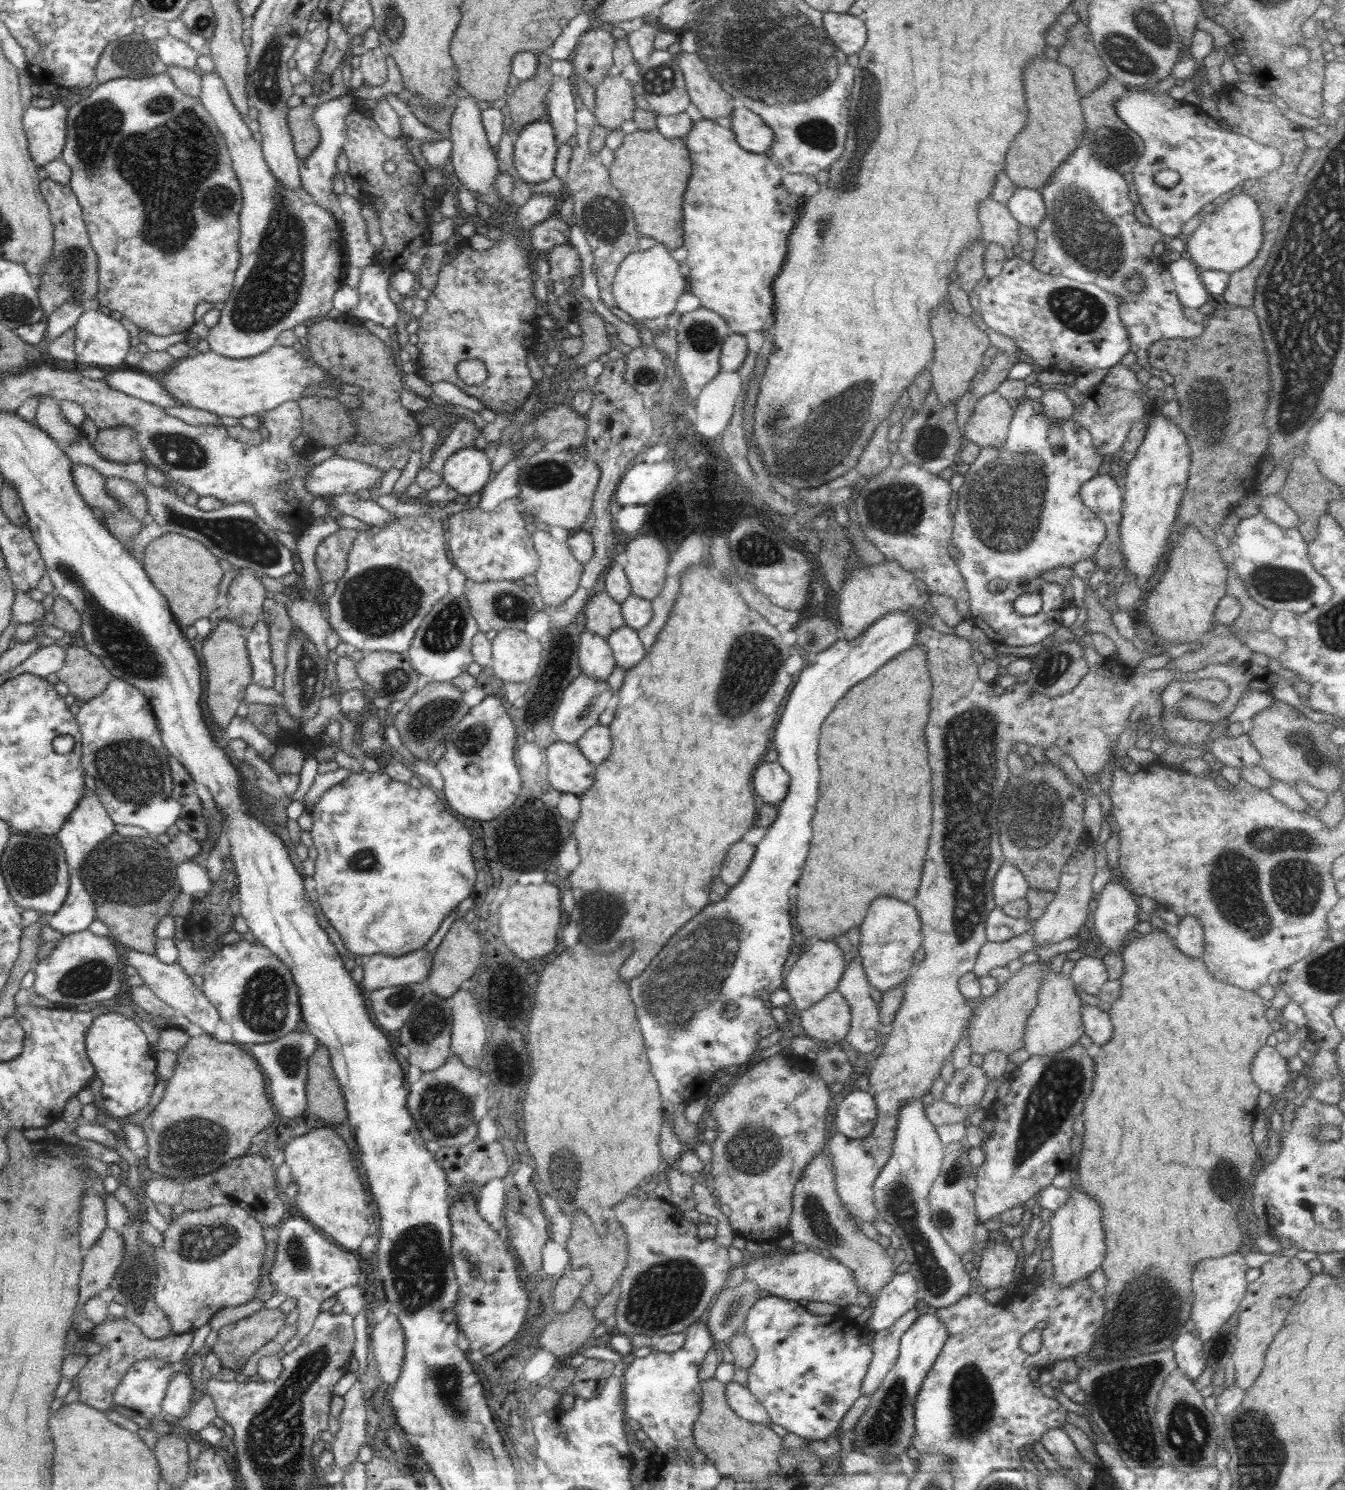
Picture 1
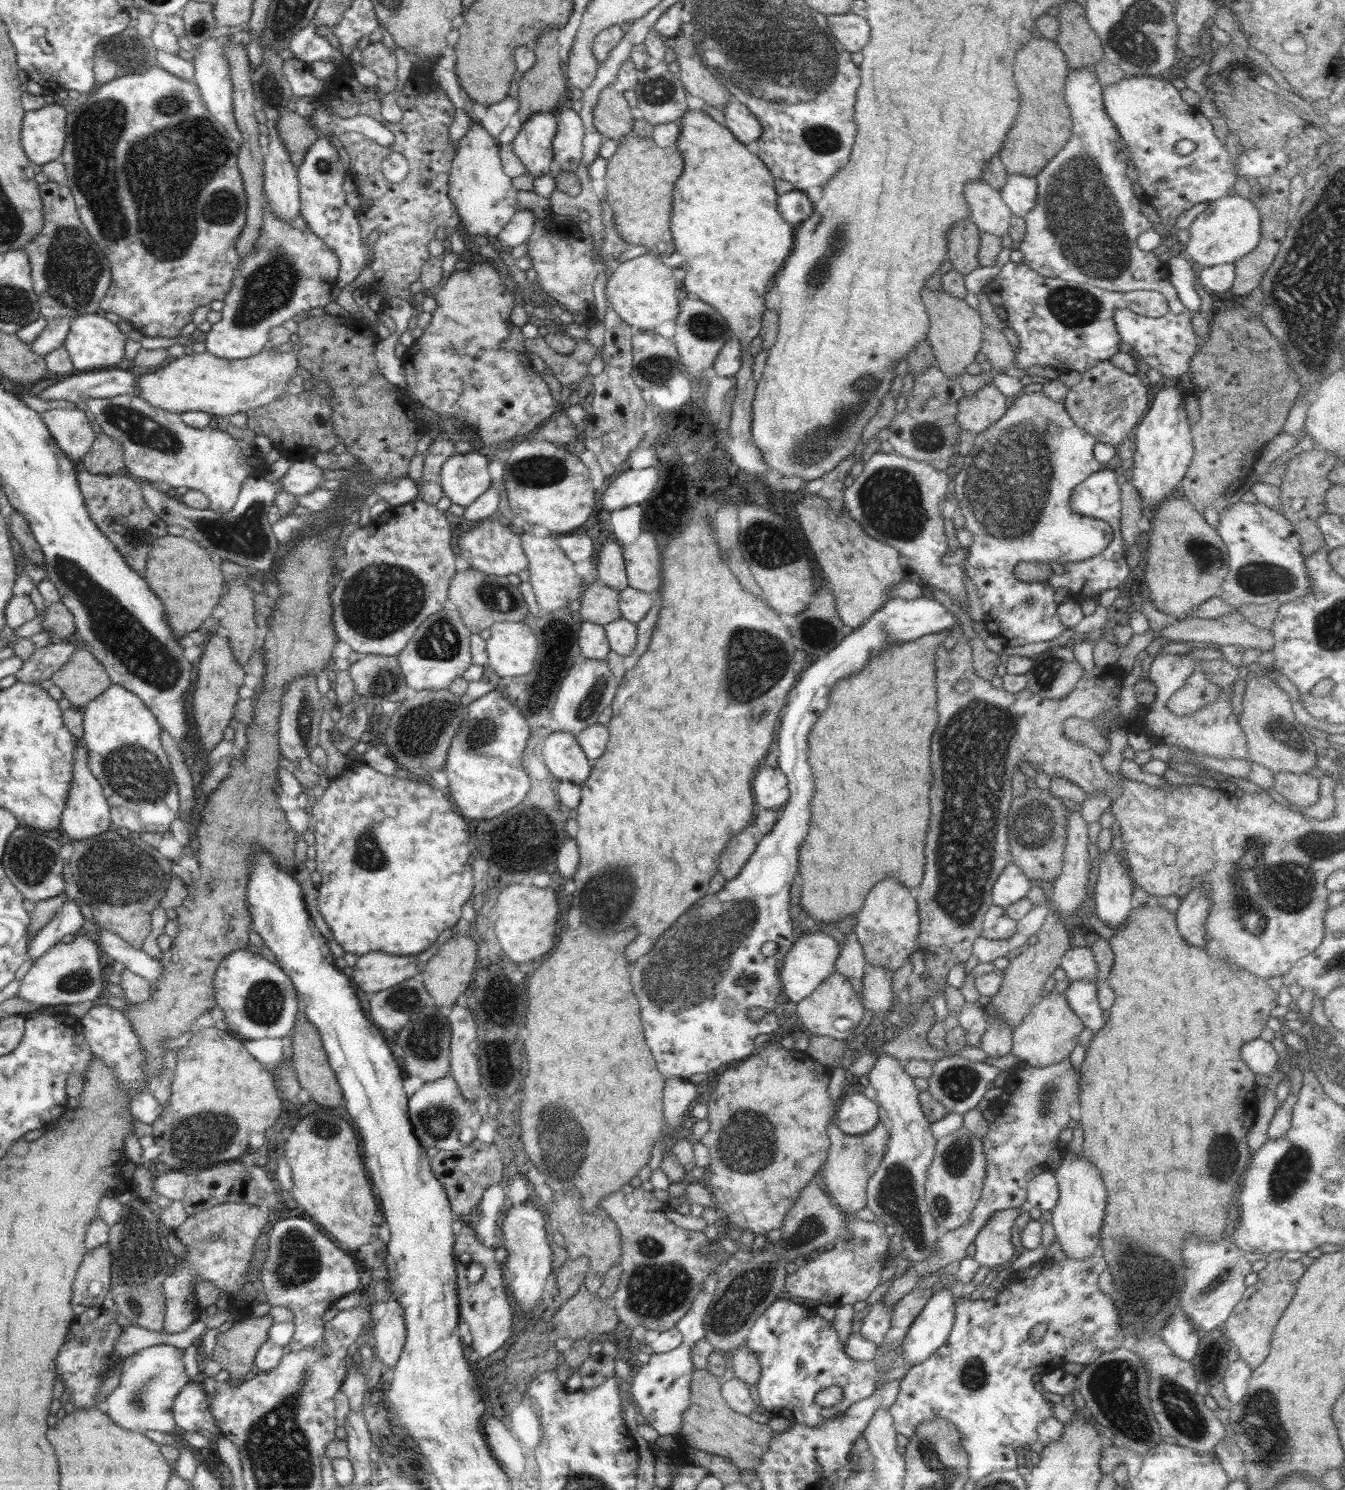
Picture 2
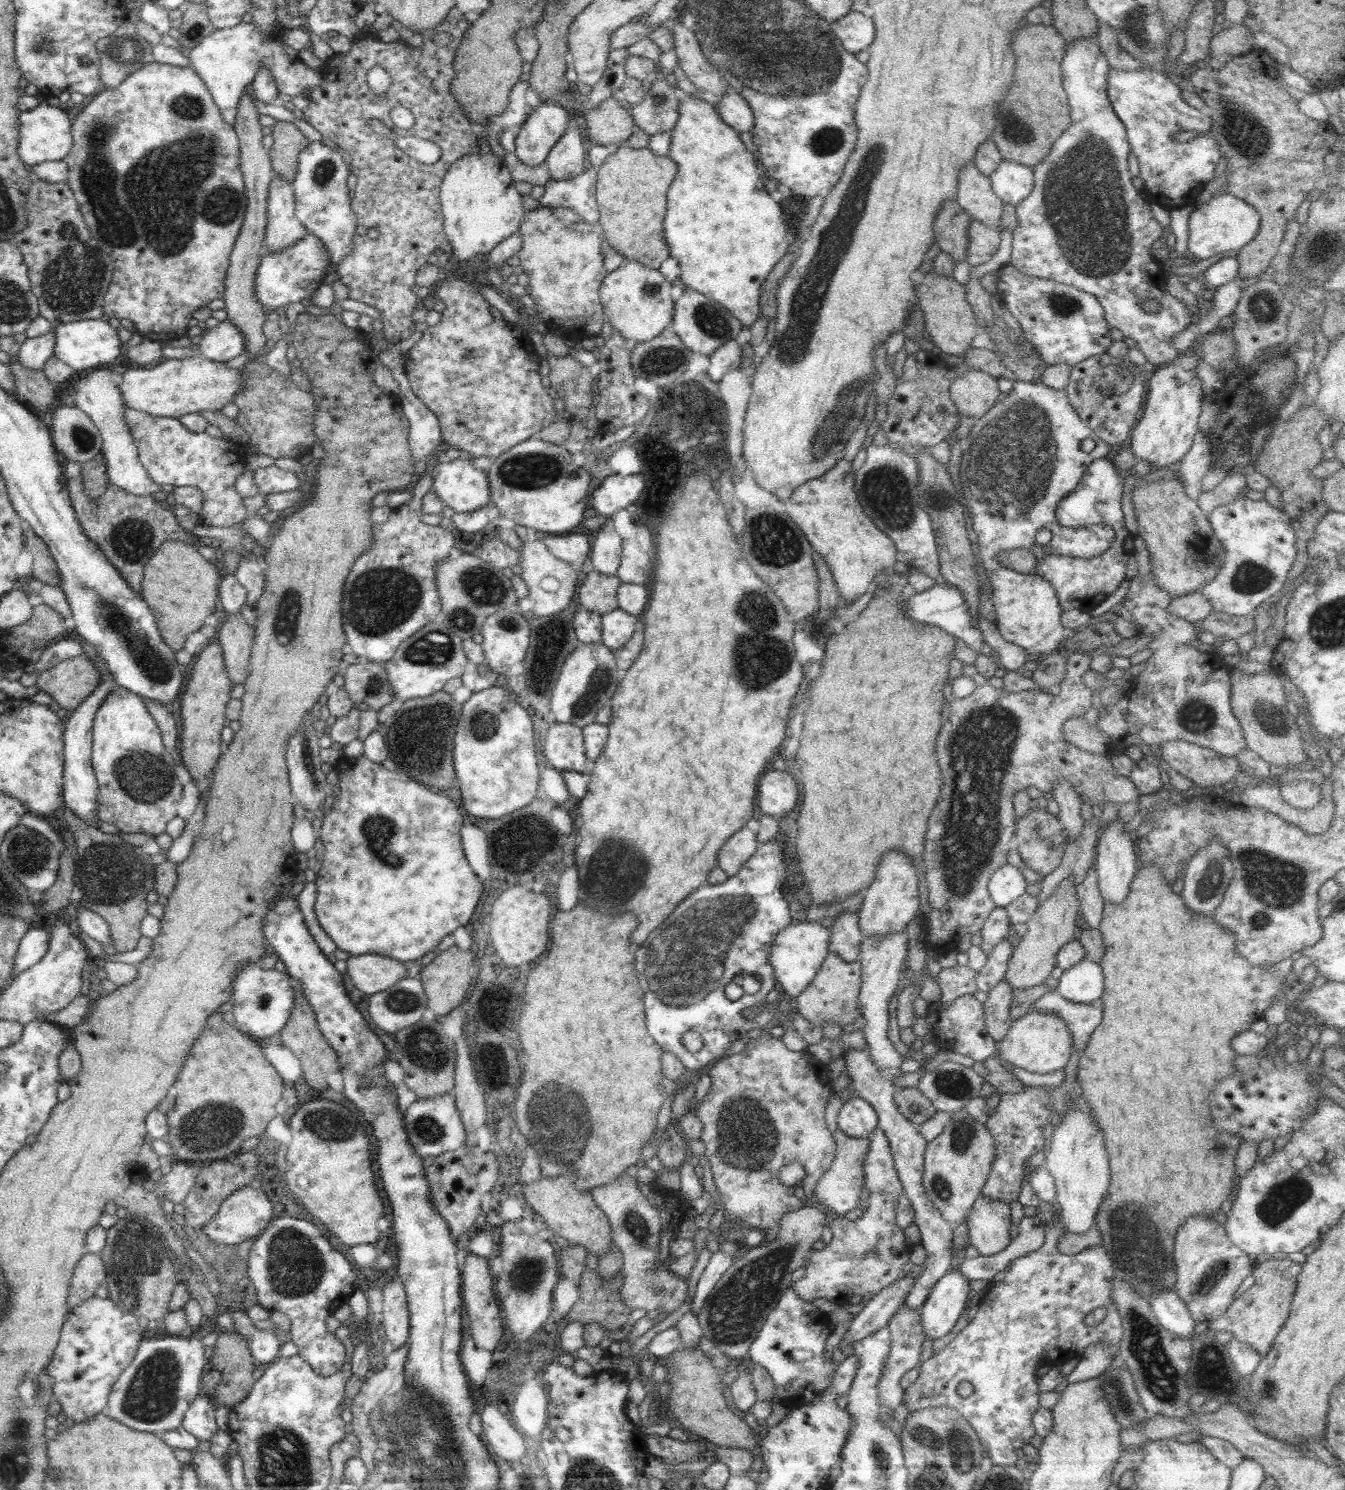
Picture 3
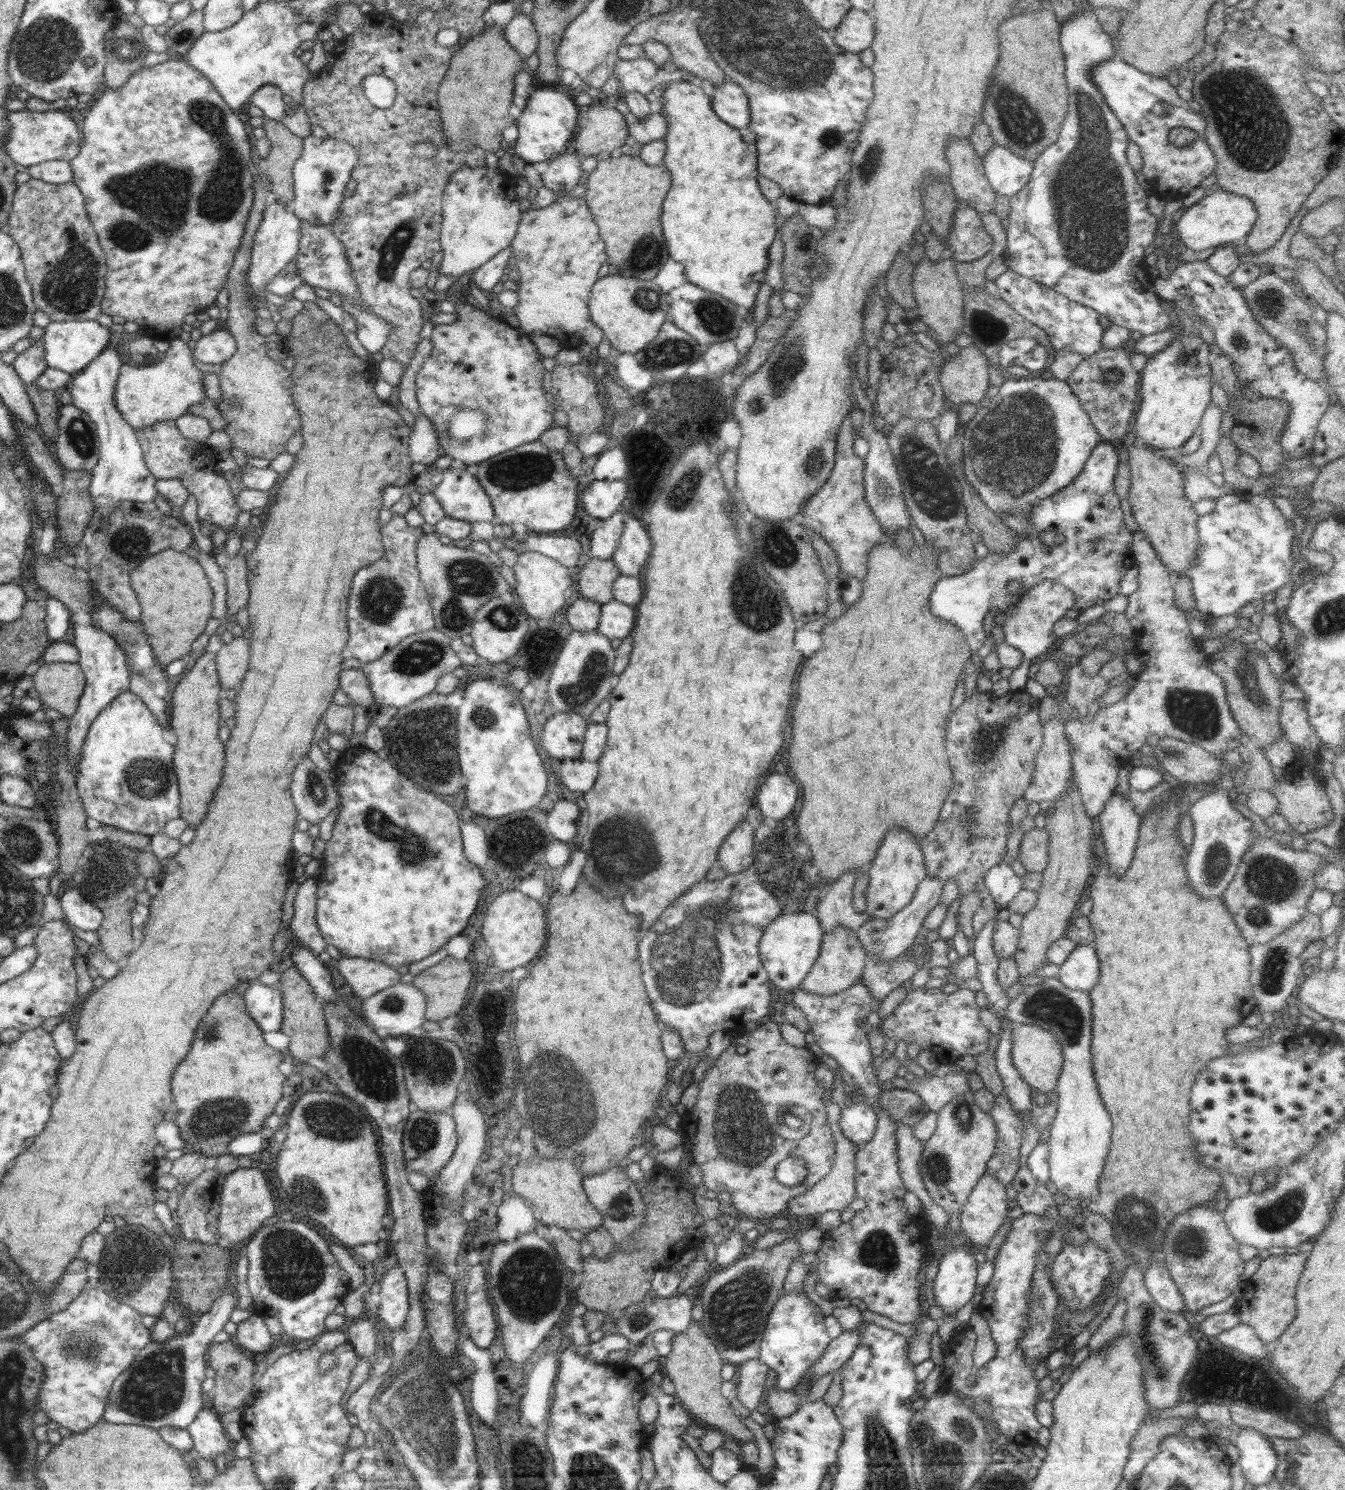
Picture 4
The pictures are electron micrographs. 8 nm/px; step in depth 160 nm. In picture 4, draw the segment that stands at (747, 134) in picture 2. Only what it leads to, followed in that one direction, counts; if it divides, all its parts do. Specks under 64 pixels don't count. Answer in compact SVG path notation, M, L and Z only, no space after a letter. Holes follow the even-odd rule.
M725 80L714 87L711 105L726 124L734 128L746 128L750 122L750 107L744 89L732 80Z

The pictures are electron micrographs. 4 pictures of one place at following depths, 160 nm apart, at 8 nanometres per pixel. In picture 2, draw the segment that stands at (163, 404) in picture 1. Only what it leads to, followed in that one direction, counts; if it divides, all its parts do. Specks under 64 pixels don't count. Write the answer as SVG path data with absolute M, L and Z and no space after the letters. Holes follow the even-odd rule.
M122 366L112 370L77 372L44 388L38 398L46 401L78 403L94 398L110 399L117 395L138 394L137 372L124 370Z

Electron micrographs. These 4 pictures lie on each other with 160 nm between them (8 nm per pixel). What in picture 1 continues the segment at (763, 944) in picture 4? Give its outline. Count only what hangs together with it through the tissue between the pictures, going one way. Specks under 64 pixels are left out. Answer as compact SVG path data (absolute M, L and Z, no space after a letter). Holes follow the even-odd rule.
M812 940L809 949L800 955L793 967L786 974L786 987L792 1003L799 1009L805 1009L816 1004L823 996L837 988L847 962L844 960L841 948L833 940Z

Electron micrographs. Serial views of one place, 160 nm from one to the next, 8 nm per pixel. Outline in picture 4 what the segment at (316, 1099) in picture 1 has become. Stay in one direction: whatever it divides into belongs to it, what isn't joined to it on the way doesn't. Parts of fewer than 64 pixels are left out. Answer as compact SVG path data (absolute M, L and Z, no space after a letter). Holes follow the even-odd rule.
M290 964L286 970L280 971L278 988L283 998L283 1023L280 1031L289 1036L289 1051L296 1062L308 1062L318 1056L324 1058L329 1047L328 1027L323 1015L323 1006L318 1001L310 984L304 980L302 973Z

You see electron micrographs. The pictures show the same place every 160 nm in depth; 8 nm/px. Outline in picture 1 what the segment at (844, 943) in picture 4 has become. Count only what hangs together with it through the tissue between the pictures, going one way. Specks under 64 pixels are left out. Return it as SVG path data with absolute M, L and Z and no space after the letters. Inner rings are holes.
M836 989L823 996L816 1004L801 1010L800 1024L807 1036L821 1045L845 1042L851 1027L851 1008Z

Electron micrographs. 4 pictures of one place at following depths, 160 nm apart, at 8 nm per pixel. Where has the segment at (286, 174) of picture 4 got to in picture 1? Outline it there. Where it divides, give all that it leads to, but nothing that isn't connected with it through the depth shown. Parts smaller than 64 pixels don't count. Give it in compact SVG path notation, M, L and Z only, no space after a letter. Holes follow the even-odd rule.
M303 103L290 107L287 112L287 123L293 138L293 147L300 160L305 159L320 142L319 130L312 120L314 109L315 106Z

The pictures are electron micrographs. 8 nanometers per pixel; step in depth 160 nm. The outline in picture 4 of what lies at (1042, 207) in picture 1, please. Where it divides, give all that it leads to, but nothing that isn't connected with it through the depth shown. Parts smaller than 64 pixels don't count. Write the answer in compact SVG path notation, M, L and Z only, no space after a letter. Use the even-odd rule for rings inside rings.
M998 143L983 156L982 163L990 186L1007 197L1020 194L1030 180L1033 164Z

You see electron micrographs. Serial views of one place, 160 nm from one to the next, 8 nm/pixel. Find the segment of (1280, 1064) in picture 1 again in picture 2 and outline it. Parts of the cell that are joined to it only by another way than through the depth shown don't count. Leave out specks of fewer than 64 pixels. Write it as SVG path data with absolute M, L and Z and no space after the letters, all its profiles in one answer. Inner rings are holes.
M1258 1037L1256 1040L1244 1043L1240 1047L1240 1054L1262 1084L1269 1080L1270 1072L1277 1069L1278 1053L1273 1042Z

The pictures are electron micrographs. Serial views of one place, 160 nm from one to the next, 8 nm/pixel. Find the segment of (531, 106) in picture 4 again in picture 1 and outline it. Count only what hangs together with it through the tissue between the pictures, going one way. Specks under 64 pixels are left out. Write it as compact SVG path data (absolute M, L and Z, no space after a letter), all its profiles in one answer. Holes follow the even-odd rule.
M547 119L532 121L519 133L514 142L514 170L524 183L540 184L555 176L558 142Z

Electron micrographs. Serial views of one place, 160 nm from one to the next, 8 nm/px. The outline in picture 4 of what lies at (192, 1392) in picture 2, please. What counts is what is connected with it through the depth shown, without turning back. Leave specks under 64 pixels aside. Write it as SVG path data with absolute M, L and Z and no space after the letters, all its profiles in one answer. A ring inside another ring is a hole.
M202 1409L188 1425L187 1431L193 1440L192 1451L196 1456L213 1461L220 1454L231 1455L233 1443L219 1417L217 1413Z

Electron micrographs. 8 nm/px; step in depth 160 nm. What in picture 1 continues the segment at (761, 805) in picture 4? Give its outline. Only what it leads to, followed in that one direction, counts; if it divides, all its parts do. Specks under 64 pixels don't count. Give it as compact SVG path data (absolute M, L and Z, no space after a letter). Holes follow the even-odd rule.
M763 760L754 772L754 790L765 803L778 806L789 793L790 775L778 762Z

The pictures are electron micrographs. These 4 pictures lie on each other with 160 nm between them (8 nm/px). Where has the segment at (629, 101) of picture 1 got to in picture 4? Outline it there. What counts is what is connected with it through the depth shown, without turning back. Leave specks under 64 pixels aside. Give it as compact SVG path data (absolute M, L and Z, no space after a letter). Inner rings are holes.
M601 101L595 102L590 105L586 118L591 128L579 131L578 136L574 138L575 152L580 158L596 157L601 152L611 153L614 148L624 146L630 141L626 121L617 109L606 108Z

